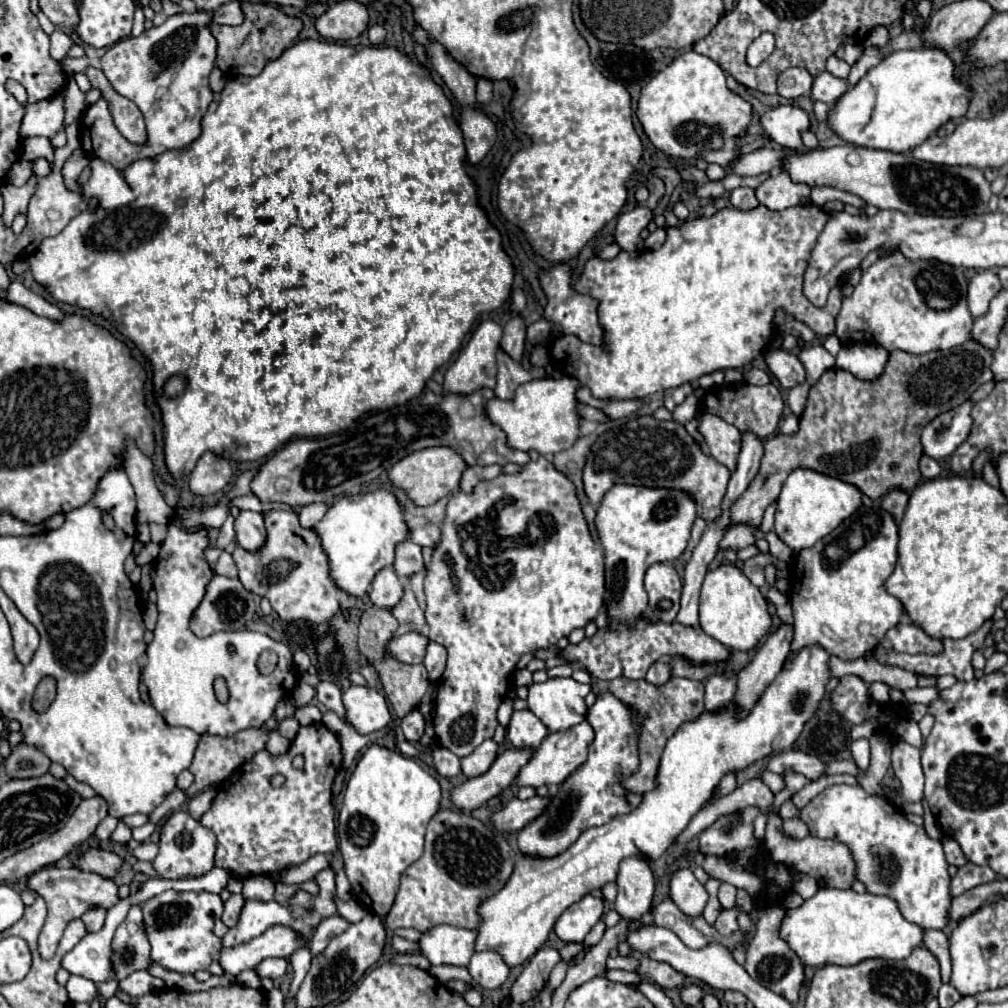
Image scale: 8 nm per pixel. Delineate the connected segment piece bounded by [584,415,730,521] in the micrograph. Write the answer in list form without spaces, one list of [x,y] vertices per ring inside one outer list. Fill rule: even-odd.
[[[650,415],[638,417],[618,429],[608,431],[606,435],[600,435],[596,439],[596,443],[592,445],[584,473],[586,473],[586,481],[584,481],[586,495],[592,503],[600,503],[604,493],[612,487],[612,483],[634,483],[634,485],[646,485],[646,487],[672,487],[672,489],[682,489],[682,491],[692,493],[700,505],[698,515],[702,515],[708,521],[712,521],[714,517],[720,515],[720,501],[726,493],[726,485],[730,479],[730,471],[724,465],[716,463],[712,457],[704,455],[700,445],[686,433],[684,425],[680,425],[676,421],[656,421]]]

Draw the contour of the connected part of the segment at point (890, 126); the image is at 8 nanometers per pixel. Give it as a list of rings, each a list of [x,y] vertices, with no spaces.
[[[938,47],[906,49],[884,57],[858,85],[848,89],[830,111],[830,127],[846,141],[868,147],[906,153],[922,145],[946,121],[960,119],[968,111],[970,89],[954,77],[954,61]]]

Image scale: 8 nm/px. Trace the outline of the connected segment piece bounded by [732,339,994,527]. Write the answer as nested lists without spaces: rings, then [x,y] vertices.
[[[966,341],[958,349],[948,349],[946,353],[934,351],[924,355],[912,355],[906,351],[890,353],[888,365],[880,379],[876,381],[860,381],[852,373],[842,371],[838,367],[828,369],[808,391],[808,405],[800,417],[800,431],[796,435],[774,435],[764,441],[764,457],[758,469],[758,477],[748,485],[746,493],[732,507],[732,523],[752,523],[760,525],[762,515],[768,505],[772,505],[786,477],[794,469],[812,469],[828,477],[836,477],[850,485],[856,485],[870,499],[880,499],[892,489],[912,491],[922,475],[918,471],[918,461],[922,457],[920,433],[922,429],[938,415],[948,409],[958,407],[968,401],[970,395],[982,385],[994,379],[990,373],[990,361],[994,359],[994,351],[978,345],[978,341]]]

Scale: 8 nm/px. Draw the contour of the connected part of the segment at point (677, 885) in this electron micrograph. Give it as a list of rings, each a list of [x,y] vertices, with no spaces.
[[[680,867],[670,875],[670,897],[686,915],[702,915],[708,901],[704,885],[694,877],[690,867]]]

